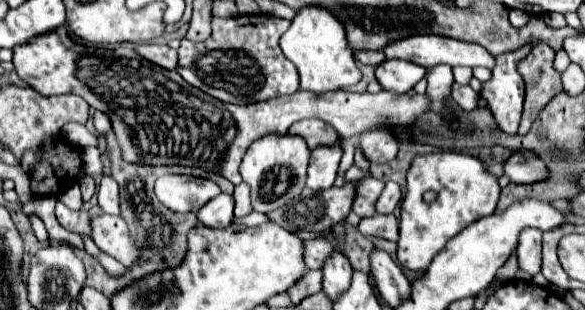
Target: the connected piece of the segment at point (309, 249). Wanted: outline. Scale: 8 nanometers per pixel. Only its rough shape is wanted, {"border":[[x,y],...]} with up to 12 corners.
{"border":[[326,239],[304,241],[304,263],[318,269],[332,253]]}

